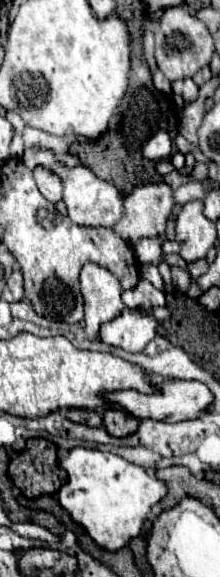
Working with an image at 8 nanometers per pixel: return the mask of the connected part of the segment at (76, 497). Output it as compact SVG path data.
M72 448L60 466L68 472L68 482L58 490L60 506L76 524L84 526L100 548L112 552L124 548L140 534L150 508L166 496L164 482L112 452Z

